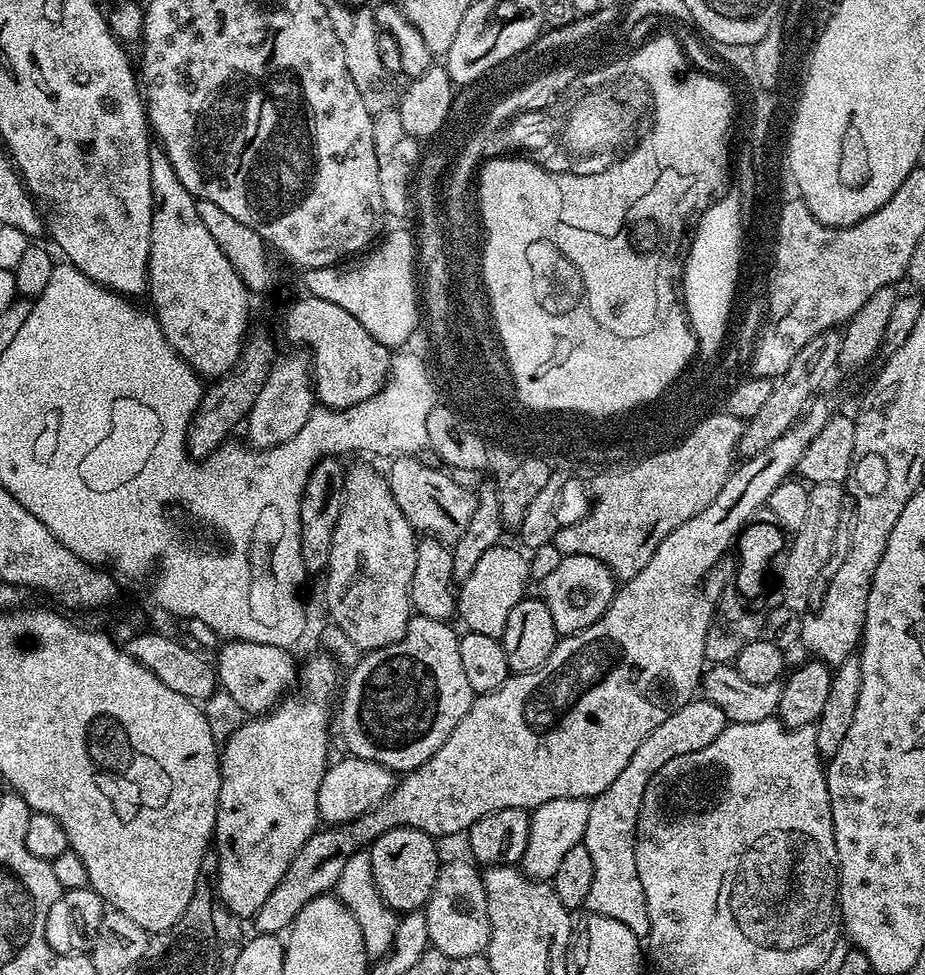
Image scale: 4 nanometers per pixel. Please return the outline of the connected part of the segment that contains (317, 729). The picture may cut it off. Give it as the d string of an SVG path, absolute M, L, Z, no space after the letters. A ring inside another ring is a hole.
M321 654L322 656L312 656L308 661L303 661L302 667L298 672L298 689L300 696L293 695L291 698L285 698L279 705L267 714L257 715L255 718L248 718L240 729L236 730L228 740L223 741L222 751L220 753L220 793L218 794L218 810L216 811L216 831L214 833L214 851L216 854L215 875L218 877L218 899L228 911L233 912L237 918L255 917L258 906L270 898L270 890L278 886L282 874L290 866L294 854L302 850L302 846L318 830L321 823L320 811L318 810L318 786L322 786L322 778L326 774L330 763L328 756L328 699L332 694L337 693L338 680L336 684L336 671L338 665L332 656Z

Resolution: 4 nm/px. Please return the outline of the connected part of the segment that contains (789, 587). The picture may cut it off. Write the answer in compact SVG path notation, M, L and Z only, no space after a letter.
M813 484L808 489L810 506L806 526L802 526L802 530L791 537L790 547L783 557L783 560L785 559L784 580L782 579L783 603L792 611L801 614L809 611L808 599L811 598L820 575L822 580L829 567L828 559L831 558L832 551L836 548L836 539L840 536L840 523L843 520L845 523L846 520L846 516L843 516L844 496L846 500L845 489L838 484Z

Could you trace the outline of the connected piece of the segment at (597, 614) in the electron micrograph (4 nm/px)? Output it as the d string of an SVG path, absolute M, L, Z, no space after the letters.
M586 554L564 556L562 562L558 562L555 570L542 582L542 598L546 606L550 606L550 615L554 618L557 633L561 637L573 636L606 614L610 602L616 596L617 587L616 577L606 564L598 562L598 558L590 558Z

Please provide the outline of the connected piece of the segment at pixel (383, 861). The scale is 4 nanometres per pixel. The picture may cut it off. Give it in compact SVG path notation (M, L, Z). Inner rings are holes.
M391 828L371 844L370 855L376 889L397 913L418 911L427 905L442 863L436 844L437 841L430 834L413 828Z

